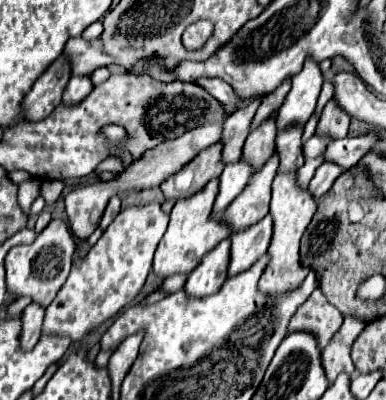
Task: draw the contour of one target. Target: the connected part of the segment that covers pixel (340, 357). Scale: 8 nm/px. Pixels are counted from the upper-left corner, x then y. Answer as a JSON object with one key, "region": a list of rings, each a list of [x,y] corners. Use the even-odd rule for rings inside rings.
{"region":[[[345,316],[337,334],[323,348],[323,368],[327,372],[329,384],[335,382],[335,376],[339,376],[341,372],[347,372],[347,374],[355,372],[355,366],[351,360],[351,344],[357,340],[359,332],[363,332],[365,326],[367,322],[363,322],[361,318]]]}

